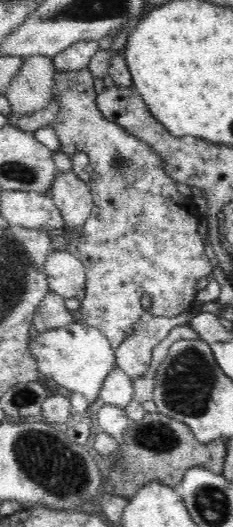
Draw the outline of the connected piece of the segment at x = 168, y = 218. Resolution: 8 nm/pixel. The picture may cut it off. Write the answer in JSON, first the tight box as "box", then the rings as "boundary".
{"box":[52,68,212,349],"boundary":[[[87,68],[76,72],[55,70],[52,97],[58,97],[60,113],[52,127],[60,139],[61,150],[70,158],[76,152],[86,152],[89,158],[85,170],[93,184],[91,195],[94,206],[76,240],[76,256],[85,266],[87,278],[85,298],[78,310],[83,323],[100,330],[112,348],[116,349],[133,332],[142,314],[146,313],[146,308],[142,307],[144,294],[151,296],[149,313],[152,317],[175,318],[194,306],[196,282],[204,276],[210,277],[212,266],[204,251],[204,241],[198,233],[201,216],[192,200],[178,191],[178,181],[166,173],[164,161],[152,147],[122,129],[116,122],[104,118],[96,102],[94,79]]]}

